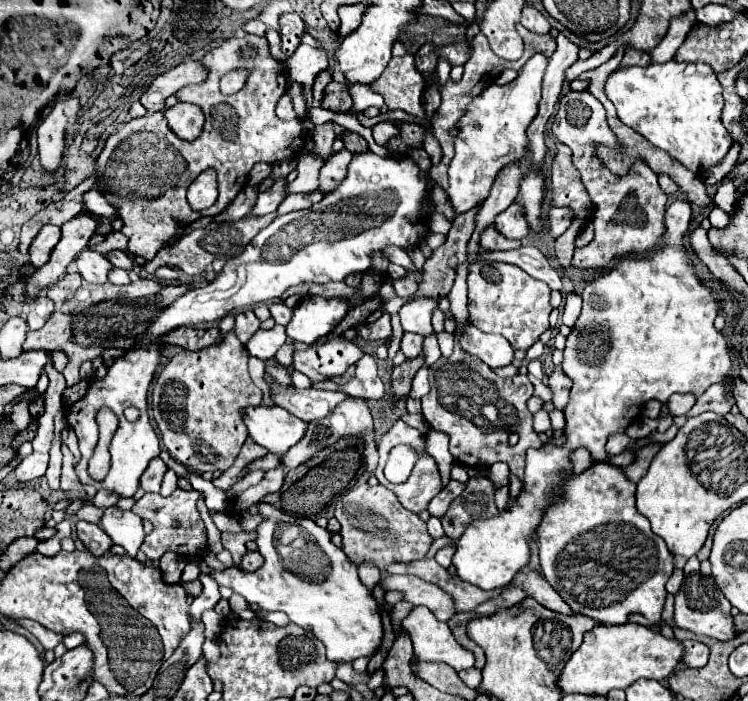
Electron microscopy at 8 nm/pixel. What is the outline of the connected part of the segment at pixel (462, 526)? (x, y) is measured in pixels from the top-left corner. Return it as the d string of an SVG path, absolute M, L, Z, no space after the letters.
M486 476L468 478L464 492L450 502L448 512L440 518L444 534L458 540L472 520L494 516L498 512L494 504L494 488L494 482Z

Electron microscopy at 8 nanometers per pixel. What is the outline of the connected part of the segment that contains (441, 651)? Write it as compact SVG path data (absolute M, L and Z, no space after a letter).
M414 606L402 620L402 628L412 640L414 656L426 662L444 662L458 672L474 666L474 654L462 648L446 622L440 622L424 606Z

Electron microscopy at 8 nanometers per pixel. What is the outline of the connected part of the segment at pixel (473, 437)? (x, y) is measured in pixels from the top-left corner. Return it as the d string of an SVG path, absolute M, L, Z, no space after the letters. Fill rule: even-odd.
M456 342L450 358L440 358L438 370L430 370L430 392L422 398L424 420L450 436L450 452L464 466L490 466L494 462L508 462L510 472L524 478L524 462L528 448L540 448L542 442L532 428L532 412L526 408L532 396L532 382L528 376L502 378L490 370L482 360L468 356ZM470 408L478 408L480 418L488 422L470 422ZM516 432L520 440L510 446L510 434Z

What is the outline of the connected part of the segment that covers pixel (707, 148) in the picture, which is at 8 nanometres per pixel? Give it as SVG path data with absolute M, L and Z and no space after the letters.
M670 60L644 68L620 66L608 74L605 90L626 126L640 132L650 144L668 152L698 176L716 166L732 146L730 132L720 120L724 108L722 86L708 64Z

